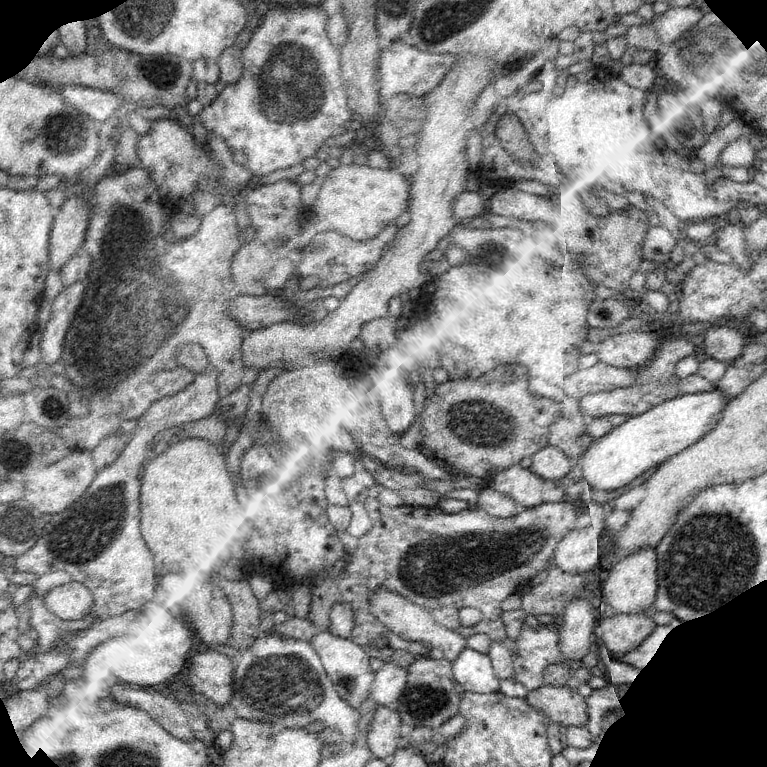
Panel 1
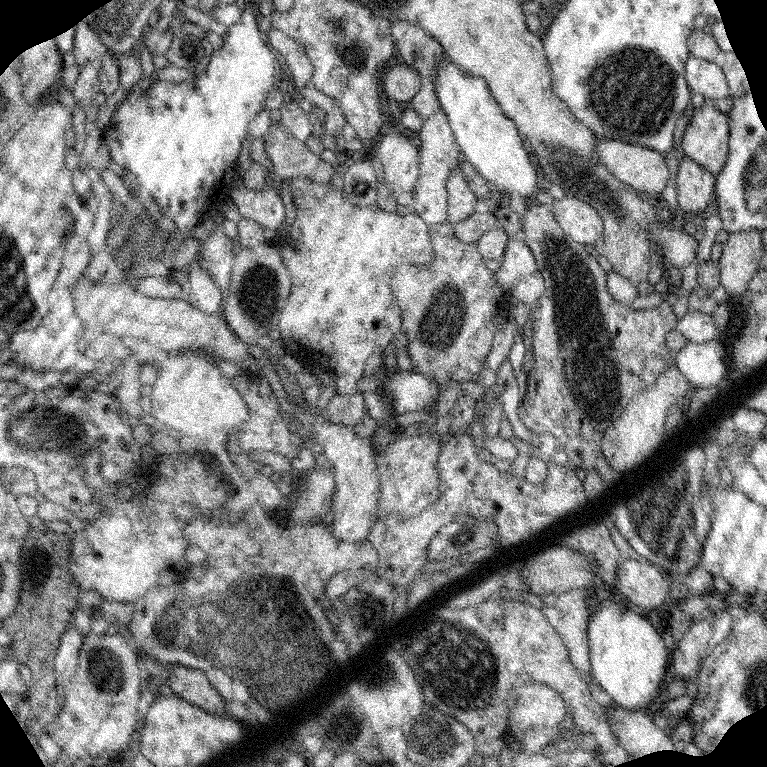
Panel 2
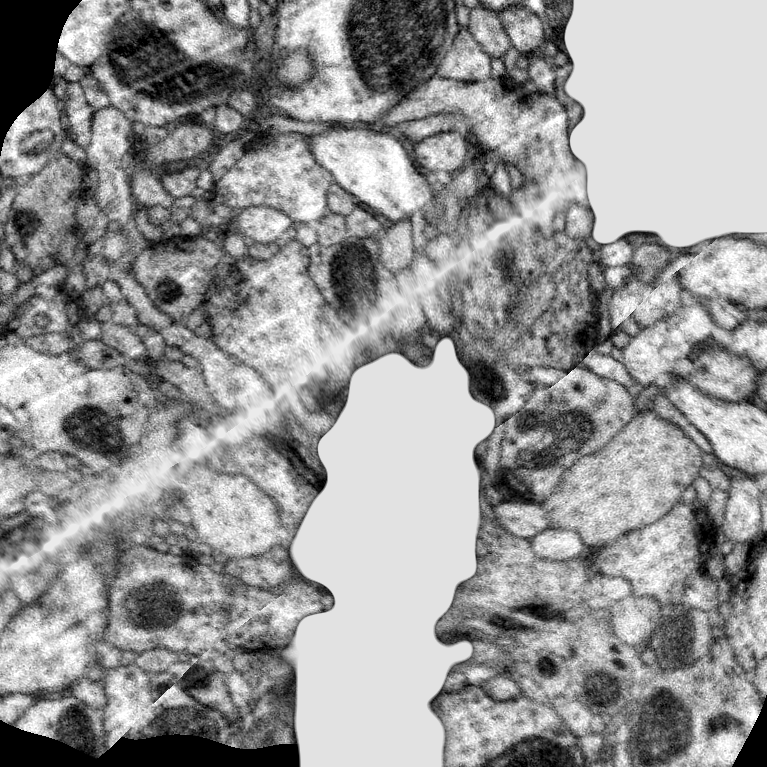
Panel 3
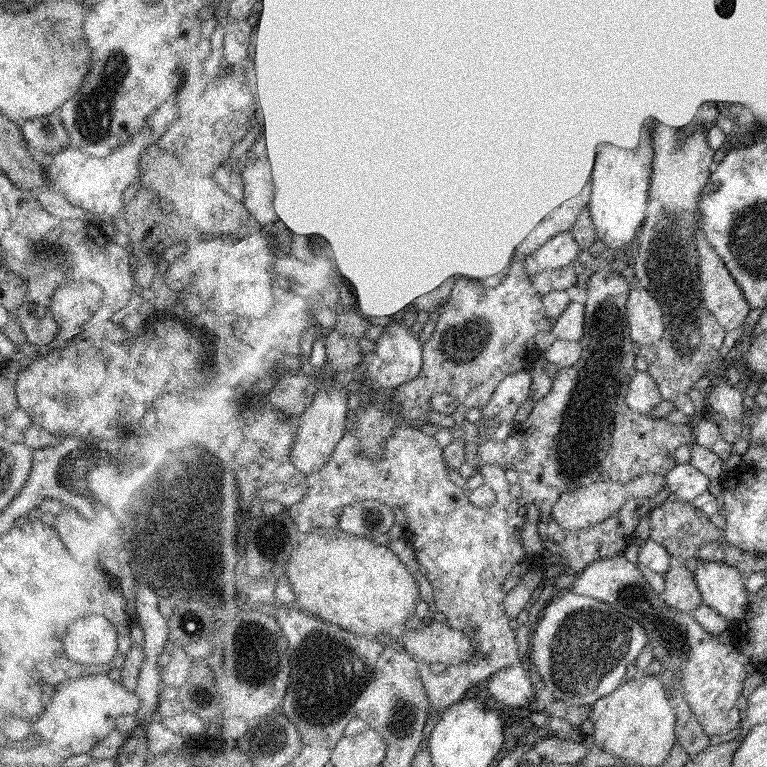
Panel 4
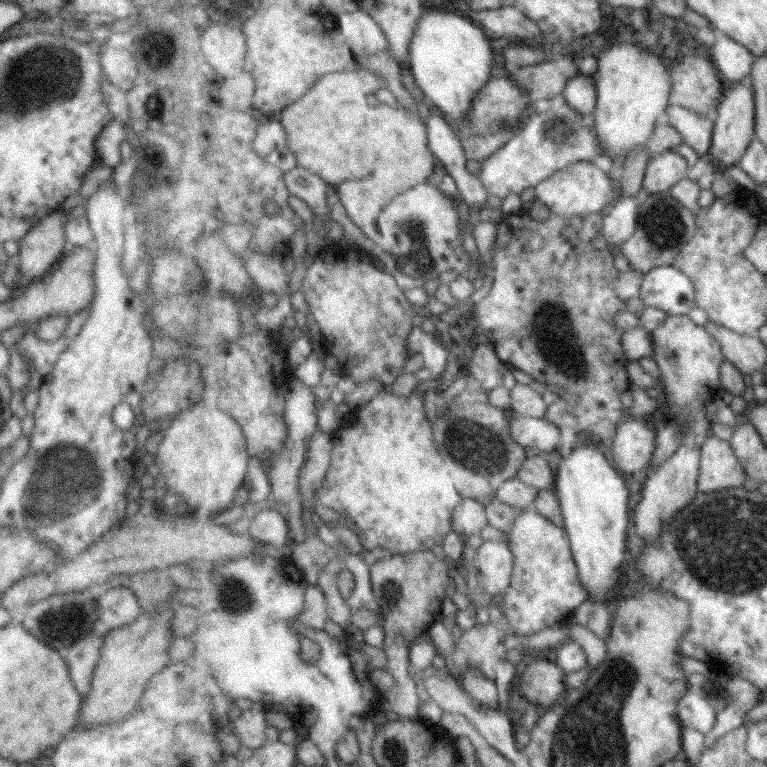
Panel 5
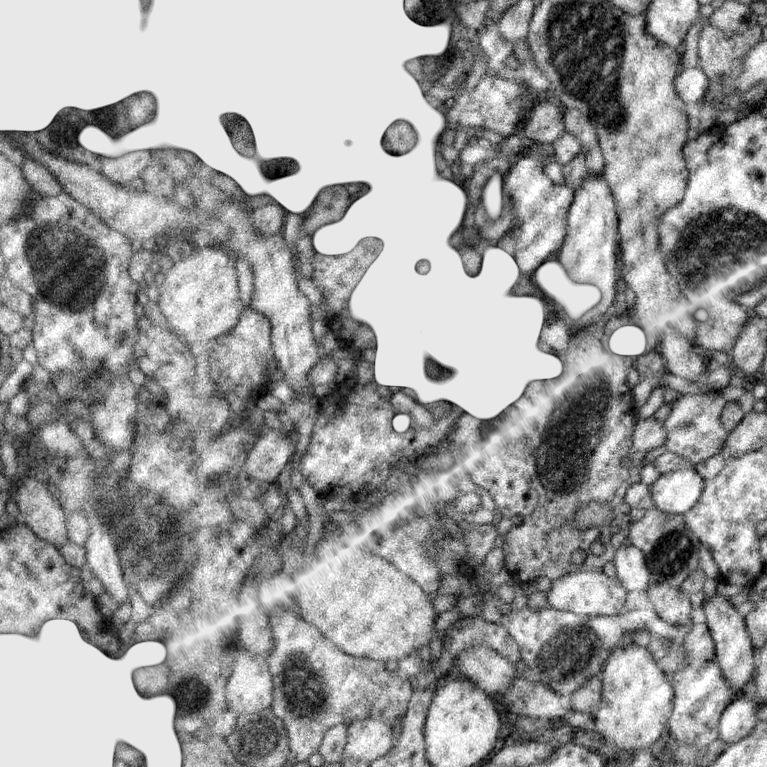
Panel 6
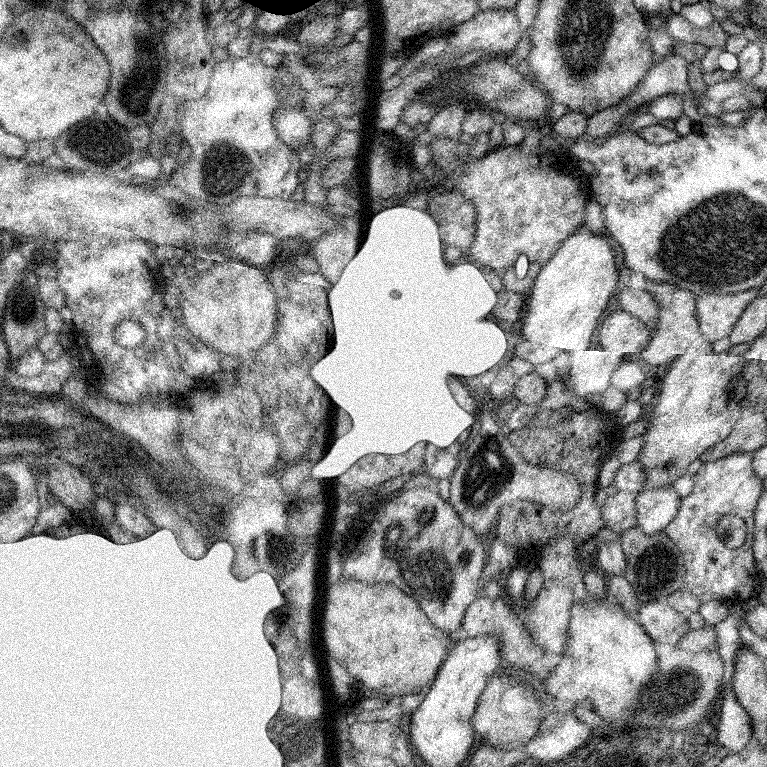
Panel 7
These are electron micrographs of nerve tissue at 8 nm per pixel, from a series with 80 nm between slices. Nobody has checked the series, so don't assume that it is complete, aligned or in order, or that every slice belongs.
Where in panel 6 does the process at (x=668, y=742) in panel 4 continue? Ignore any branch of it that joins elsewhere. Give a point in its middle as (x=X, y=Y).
(x=632, y=702)

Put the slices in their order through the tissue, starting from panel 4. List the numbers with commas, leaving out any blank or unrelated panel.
4, 2, 1, 6, 5, 3, 7

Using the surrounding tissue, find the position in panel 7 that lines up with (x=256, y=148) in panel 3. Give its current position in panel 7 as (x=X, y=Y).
(x=548, y=170)

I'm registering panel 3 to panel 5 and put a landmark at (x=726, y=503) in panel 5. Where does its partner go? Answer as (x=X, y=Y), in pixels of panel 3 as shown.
(x=436, y=42)

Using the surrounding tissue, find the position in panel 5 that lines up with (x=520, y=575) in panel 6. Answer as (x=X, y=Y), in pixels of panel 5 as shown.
(x=510, y=217)

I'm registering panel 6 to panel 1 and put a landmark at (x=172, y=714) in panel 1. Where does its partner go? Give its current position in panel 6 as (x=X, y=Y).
(x=530, y=751)

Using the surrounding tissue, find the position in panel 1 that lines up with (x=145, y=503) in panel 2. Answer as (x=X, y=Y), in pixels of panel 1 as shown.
(x=238, y=175)

